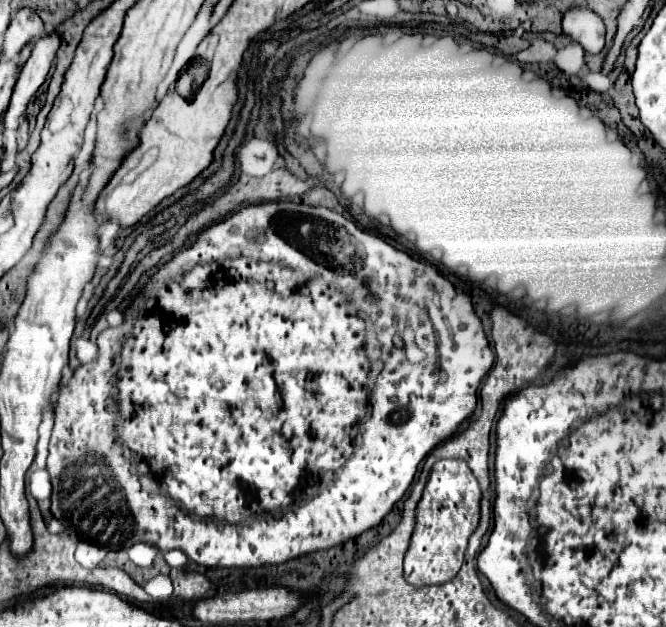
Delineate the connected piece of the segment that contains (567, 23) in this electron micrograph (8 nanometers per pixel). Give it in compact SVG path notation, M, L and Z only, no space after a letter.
M572 7L562 21L564 35L580 43L588 55L598 55L604 49L604 23L590 9Z

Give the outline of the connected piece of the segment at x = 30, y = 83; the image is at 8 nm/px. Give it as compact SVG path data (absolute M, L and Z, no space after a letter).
M56 33L36 41L36 45L32 49L32 55L26 61L26 65L20 71L20 77L14 85L14 93L12 93L10 105L8 105L4 121L2 121L4 131L20 127L20 119L24 117L24 113L30 105L30 99L36 95L38 87L46 81L46 75L50 71L52 59L56 57L58 45L60 45L60 37Z

